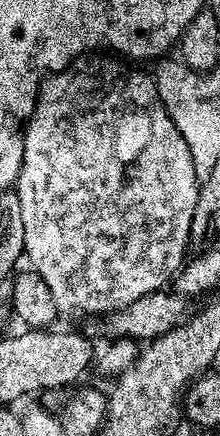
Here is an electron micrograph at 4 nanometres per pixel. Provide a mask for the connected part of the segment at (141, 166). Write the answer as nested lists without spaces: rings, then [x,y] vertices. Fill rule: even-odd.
[[[90,52],[75,58],[64,69],[51,73],[39,85],[34,110],[22,136],[22,163],[16,193],[20,200],[20,216],[24,220],[24,254],[28,262],[30,258],[29,265],[42,277],[44,284],[48,284],[48,292],[52,292],[52,300],[63,315],[108,316],[114,310],[126,310],[130,304],[136,304],[136,300],[140,300],[142,296],[163,289],[182,269],[187,257],[186,250],[188,251],[190,246],[192,212],[196,212],[200,181],[196,176],[196,169],[193,168],[188,144],[174,126],[165,106],[159,101],[155,79],[142,70],[125,70],[120,63],[113,60],[118,61],[98,52]]]

